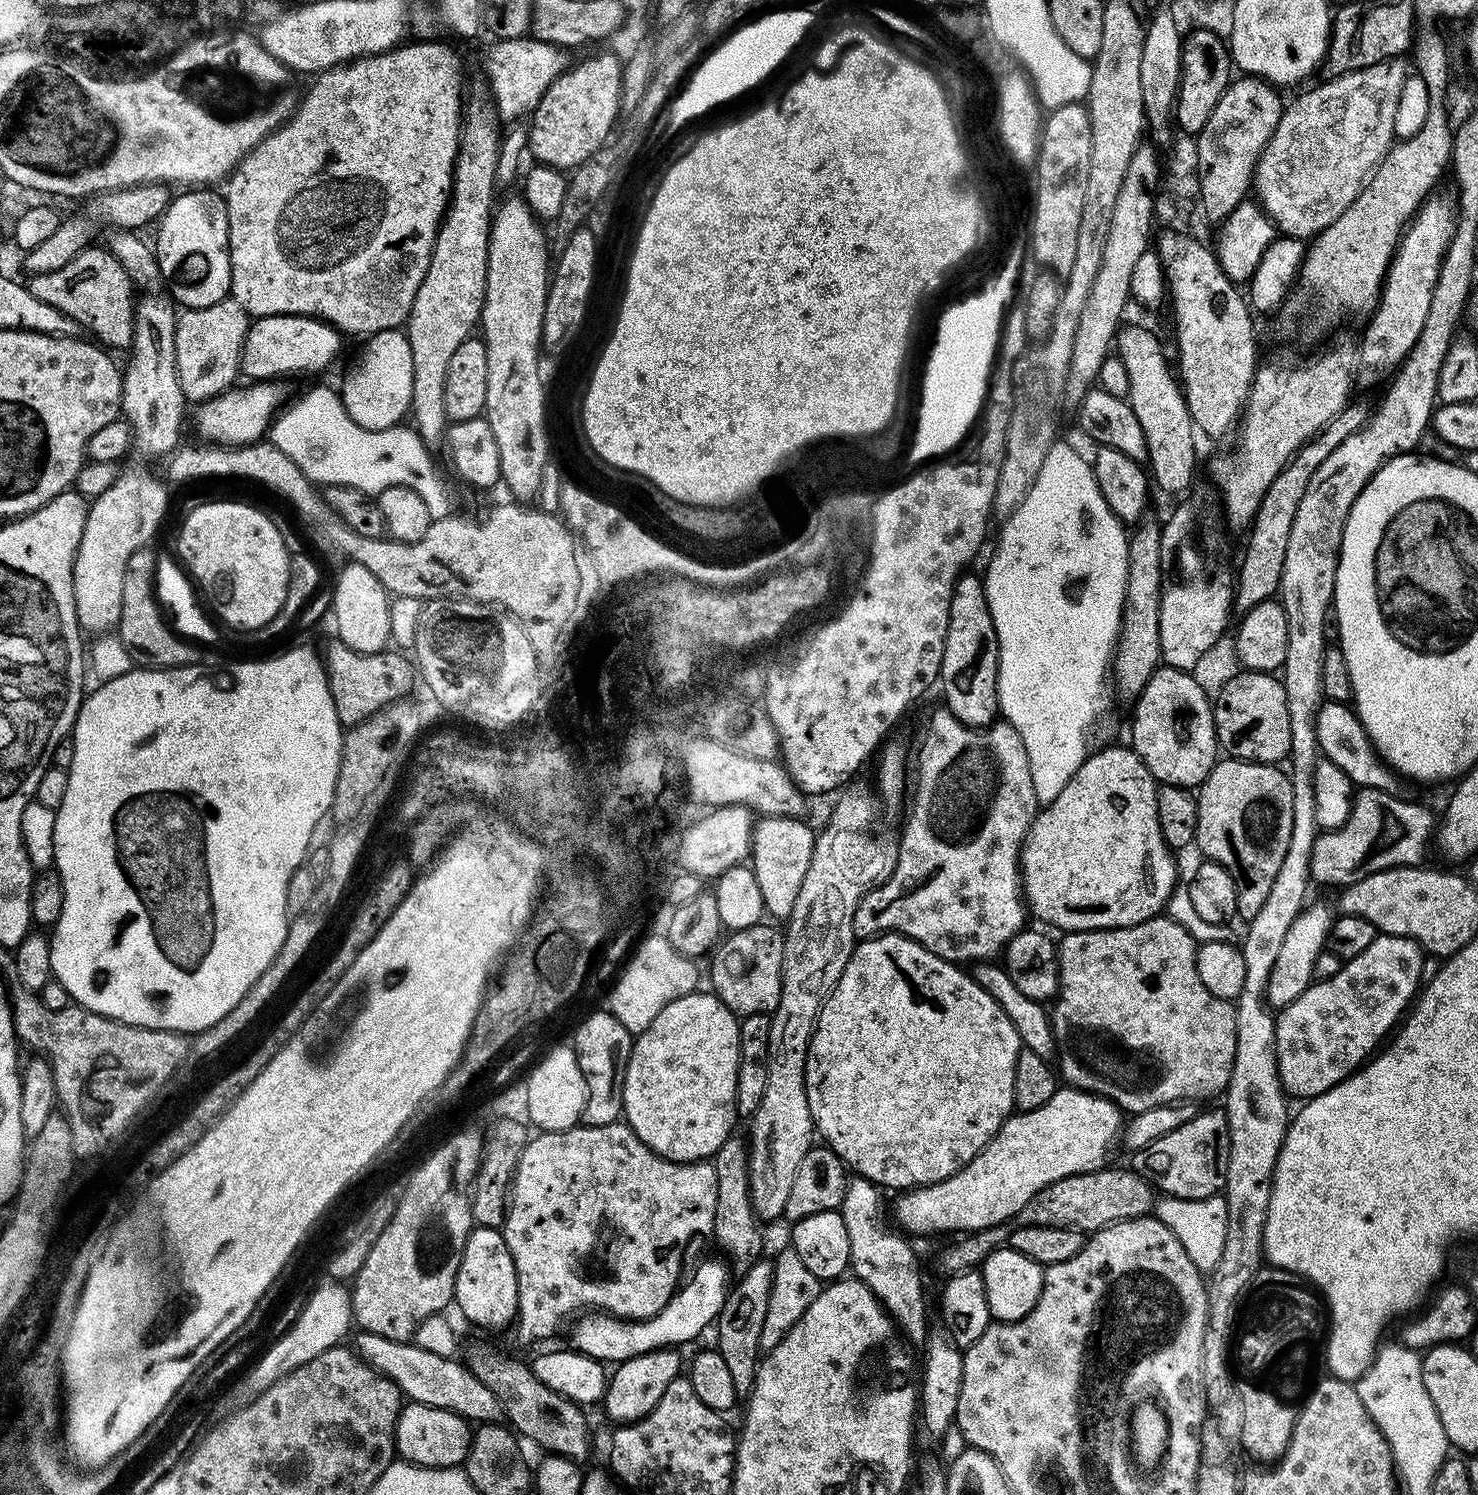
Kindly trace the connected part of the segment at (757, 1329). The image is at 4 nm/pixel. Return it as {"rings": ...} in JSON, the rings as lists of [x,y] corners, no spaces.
{"rings":[[[767,1258],[749,1263],[747,1272],[739,1277],[737,1284],[735,1281],[734,1287],[729,1291],[727,1301],[716,1319],[716,1346],[729,1367],[730,1375],[734,1377],[734,1390],[740,1400],[748,1398],[756,1381],[758,1361],[762,1356],[762,1326],[766,1326],[766,1310],[770,1306],[773,1267],[773,1261]]]}

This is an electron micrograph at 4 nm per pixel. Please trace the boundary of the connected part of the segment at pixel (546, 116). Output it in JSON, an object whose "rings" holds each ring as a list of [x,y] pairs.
{"rings":[[[600,52],[580,61],[576,68],[569,67],[548,87],[531,113],[527,151],[533,152],[539,163],[561,170],[574,170],[586,162],[599,148],[609,143],[608,135],[612,127],[613,132],[617,127],[622,112],[622,82],[622,60],[612,52]]]}

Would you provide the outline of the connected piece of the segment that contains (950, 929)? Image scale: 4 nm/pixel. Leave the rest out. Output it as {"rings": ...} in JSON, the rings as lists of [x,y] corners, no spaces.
{"rings":[[[939,706],[932,712],[924,732],[928,737],[920,744],[920,753],[916,756],[917,768],[914,768],[914,784],[916,780],[916,793],[912,796],[912,805],[908,808],[908,817],[904,820],[904,833],[899,833],[900,857],[898,866],[891,878],[881,884],[879,888],[872,889],[867,896],[861,899],[858,910],[854,914],[854,934],[857,941],[869,940],[881,932],[898,932],[901,936],[909,936],[916,940],[926,950],[930,950],[943,960],[950,960],[957,965],[964,966],[969,962],[992,962],[1003,953],[1004,947],[1025,927],[1026,904],[1022,899],[1022,885],[1020,883],[1020,846],[1032,825],[1038,811],[1034,782],[1030,782],[1030,762],[1026,758],[1026,746],[1022,746],[1022,738],[1018,730],[1007,722],[997,722],[987,728],[971,728],[958,718],[947,706]]]}

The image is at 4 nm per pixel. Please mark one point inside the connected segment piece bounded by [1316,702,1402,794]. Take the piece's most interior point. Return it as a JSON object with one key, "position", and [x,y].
{"position":[1341,736]}

